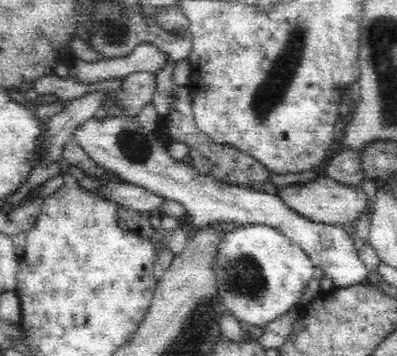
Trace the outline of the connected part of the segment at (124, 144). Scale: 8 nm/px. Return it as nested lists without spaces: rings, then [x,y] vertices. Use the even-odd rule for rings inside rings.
[[[131,115],[100,120],[92,116],[74,137],[96,162],[112,169],[124,182],[141,186],[156,196],[180,202],[198,224],[206,226],[220,222],[242,222],[276,227],[296,241],[310,255],[315,266],[324,269],[336,286],[362,283],[366,278],[366,265],[357,255],[347,228],[312,222],[290,208],[280,196],[225,183],[213,175],[198,171],[193,164],[172,158],[168,154],[168,146],[154,131],[143,128]]]

